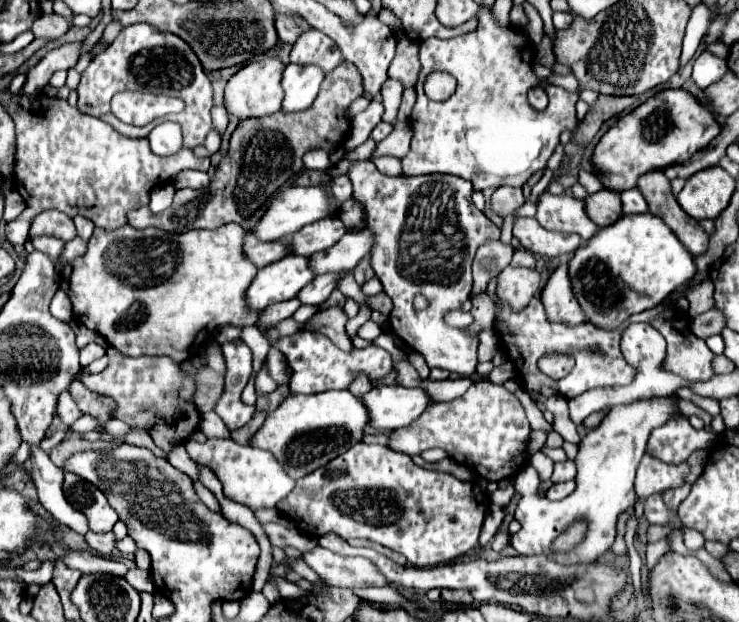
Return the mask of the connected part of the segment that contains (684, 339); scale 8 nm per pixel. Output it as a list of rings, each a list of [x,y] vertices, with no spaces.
[[[656,305],[644,313],[638,313],[636,317],[632,317],[634,323],[638,321],[644,321],[644,323],[650,323],[652,327],[656,327],[668,341],[668,355],[666,355],[666,361],[664,361],[664,367],[672,373],[678,373],[680,377],[688,379],[688,381],[708,381],[708,377],[714,375],[712,371],[712,359],[714,359],[714,353],[708,349],[706,341],[696,337],[690,329],[690,317],[686,313],[682,313],[678,307],[674,305]]]

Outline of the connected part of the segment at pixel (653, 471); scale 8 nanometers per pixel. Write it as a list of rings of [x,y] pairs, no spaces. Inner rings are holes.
[[[644,455],[636,473],[636,495],[640,499],[646,499],[654,493],[676,489],[686,483],[684,479],[688,473],[690,473],[690,465],[686,461],[678,463],[676,467],[676,465],[668,465],[668,463],[656,461],[654,457]]]

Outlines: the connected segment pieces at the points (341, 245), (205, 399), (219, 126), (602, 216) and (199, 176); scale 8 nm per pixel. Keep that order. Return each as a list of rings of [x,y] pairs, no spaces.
[[[366,227],[354,229],[354,231],[348,231],[330,249],[324,249],[320,253],[312,253],[308,257],[308,265],[314,275],[350,271],[358,265],[358,261],[364,255],[368,255],[370,247],[372,247],[372,233],[368,233]]]
[[[186,361],[184,363],[184,371],[194,373],[196,381],[198,381],[198,391],[196,391],[196,407],[200,409],[200,413],[212,411],[214,405],[218,403],[218,399],[222,397],[224,391],[224,378],[220,373],[216,373],[214,369],[202,369],[202,371],[194,371],[192,365]]]
[[[222,105],[220,107],[212,107],[212,121],[214,121],[216,131],[222,135],[226,131],[226,125],[228,125],[228,115],[226,115],[226,109]]]
[[[600,189],[594,195],[588,195],[584,199],[586,203],[586,215],[600,227],[612,225],[622,213],[620,213],[620,195],[610,189]]]
[[[184,171],[178,173],[174,179],[174,187],[190,187],[190,189],[204,189],[210,185],[210,177],[204,171]]]

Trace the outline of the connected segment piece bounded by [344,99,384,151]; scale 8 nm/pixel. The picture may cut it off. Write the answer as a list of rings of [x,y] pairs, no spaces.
[[[372,99],[370,105],[352,119],[350,133],[348,133],[346,141],[344,141],[346,151],[352,151],[354,147],[358,147],[360,143],[364,143],[370,137],[370,131],[380,123],[382,113],[384,113],[384,109],[382,109],[380,99]]]

